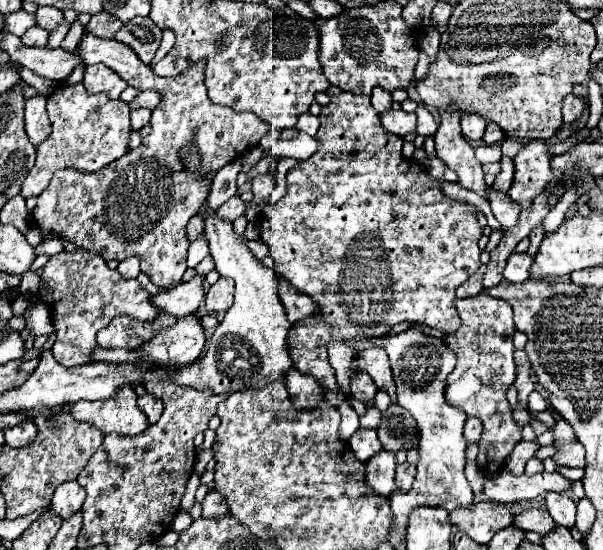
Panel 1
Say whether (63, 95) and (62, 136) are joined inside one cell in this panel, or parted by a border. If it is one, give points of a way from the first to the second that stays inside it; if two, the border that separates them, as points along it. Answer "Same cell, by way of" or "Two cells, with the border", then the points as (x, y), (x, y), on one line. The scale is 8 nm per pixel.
Same cell, by way of (68, 135)

